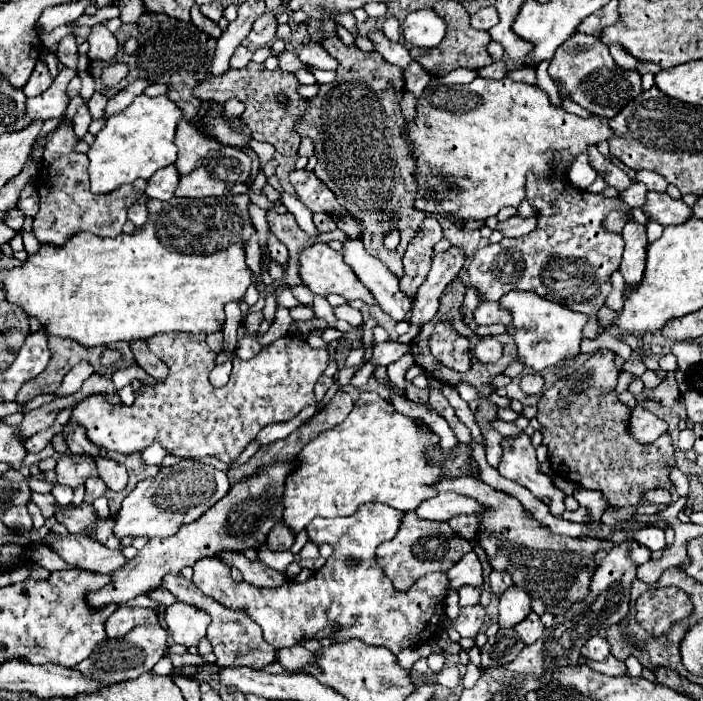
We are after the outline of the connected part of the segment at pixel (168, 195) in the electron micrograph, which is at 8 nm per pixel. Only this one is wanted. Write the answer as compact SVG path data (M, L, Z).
M168 165L164 169L160 169L158 173L154 173L154 177L150 177L148 187L146 187L146 197L148 199L160 199L160 201L168 201L174 197L174 191L178 187L178 171L174 165Z

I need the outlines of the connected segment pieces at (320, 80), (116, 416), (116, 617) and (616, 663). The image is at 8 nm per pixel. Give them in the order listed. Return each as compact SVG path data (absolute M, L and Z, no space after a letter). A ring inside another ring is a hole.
M308 66L308 70L314 75L318 84L327 84L334 81L336 76L336 71L326 71L315 69L315 67Z
M166 333L146 339L150 351L170 367L168 379L158 381L156 387L146 383L146 391L136 395L132 407L114 407L100 395L88 397L72 411L70 421L58 435L66 439L66 433L70 433L74 425L82 425L86 437L106 451L134 453L160 441L170 455L194 459L210 455L230 463L250 441L254 441L262 427L288 421L306 405L318 403L314 385L330 363L328 349L312 349L304 339L286 335L266 345L250 361L234 359L228 385L216 389L208 381L216 353L210 351L204 339L204 335L192 333Z
M118 607L106 621L106 633L108 637L124 637L130 633L130 629L146 623L158 623L158 615L154 609L142 609L142 607Z
M608 655L604 661L596 663L596 661L588 661L584 657L580 657L580 663L586 663L588 667L592 667L594 671L600 671L600 673L606 673L606 675L612 675L612 677L618 677L618 675L626 675L628 669L624 665L624 661L616 659L614 655Z

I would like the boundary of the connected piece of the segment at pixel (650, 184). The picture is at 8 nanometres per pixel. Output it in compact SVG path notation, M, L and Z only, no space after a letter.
M648 170L638 171L638 173L636 173L636 181L644 183L644 185L648 187L648 191L656 191L656 193L666 191L666 187L668 187L668 181L666 181L662 175Z

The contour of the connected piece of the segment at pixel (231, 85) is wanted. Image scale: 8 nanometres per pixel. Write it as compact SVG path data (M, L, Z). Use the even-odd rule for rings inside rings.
M248 63L244 69L230 69L222 77L206 77L206 81L194 89L194 95L198 99L214 99L222 103L228 99L244 101L248 107L240 117L250 127L252 137L274 145L282 155L298 155L300 137L294 133L294 125L302 119L302 109L306 109L306 97L298 93L298 87L300 81L294 73L286 73L282 69L268 71L260 63Z

